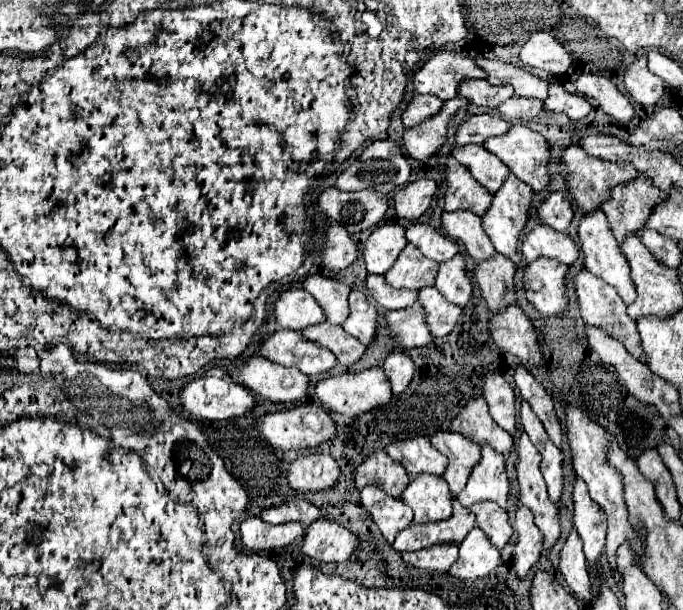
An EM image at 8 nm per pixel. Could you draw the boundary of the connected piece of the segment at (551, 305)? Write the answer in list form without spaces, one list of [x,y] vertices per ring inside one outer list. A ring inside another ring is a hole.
[[[536,258],[524,268],[524,296],[542,316],[558,316],[566,310],[564,276],[568,266],[554,258]]]

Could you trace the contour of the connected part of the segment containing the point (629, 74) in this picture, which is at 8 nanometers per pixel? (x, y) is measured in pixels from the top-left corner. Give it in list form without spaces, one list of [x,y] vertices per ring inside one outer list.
[[[646,54],[638,56],[626,70],[624,70],[624,86],[628,94],[638,102],[638,104],[656,104],[660,96],[664,94],[664,82],[658,78],[654,72],[648,70],[648,58]]]

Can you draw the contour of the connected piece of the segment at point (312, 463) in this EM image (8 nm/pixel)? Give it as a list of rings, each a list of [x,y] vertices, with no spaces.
[[[304,452],[290,464],[288,486],[300,492],[316,492],[336,484],[340,466],[330,454]]]

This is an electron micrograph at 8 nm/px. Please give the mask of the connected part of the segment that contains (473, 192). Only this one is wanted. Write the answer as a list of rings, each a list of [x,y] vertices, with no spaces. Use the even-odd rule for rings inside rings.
[[[452,156],[446,162],[446,196],[444,196],[444,210],[470,210],[474,214],[484,214],[484,208],[492,200],[492,196],[472,178],[468,170]]]

